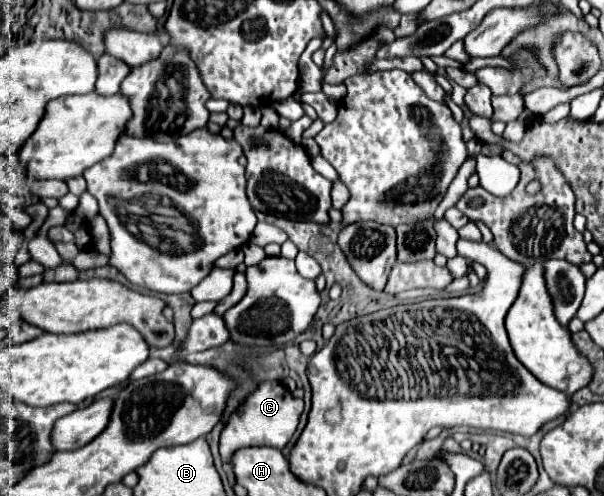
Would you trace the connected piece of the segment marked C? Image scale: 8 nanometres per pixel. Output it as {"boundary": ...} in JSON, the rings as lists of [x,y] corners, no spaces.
{"boundary":[[[261,382],[259,388],[245,400],[235,414],[231,414],[225,430],[221,432],[219,454],[223,462],[231,462],[231,456],[239,448],[247,446],[275,446],[283,448],[297,430],[299,416],[303,412],[303,400],[293,398],[281,382]]]}

